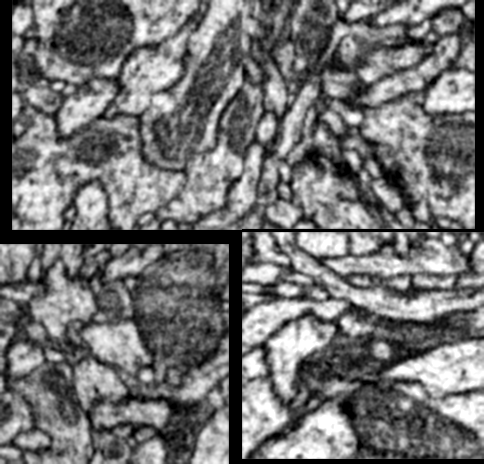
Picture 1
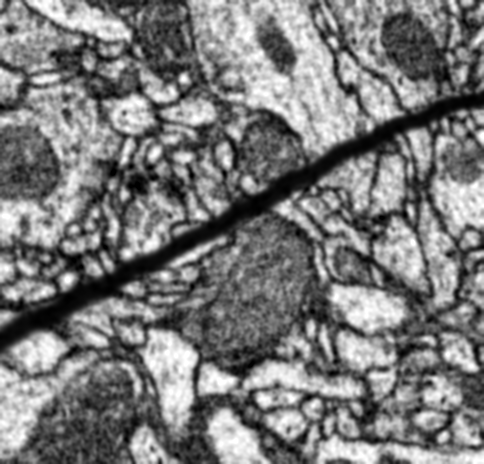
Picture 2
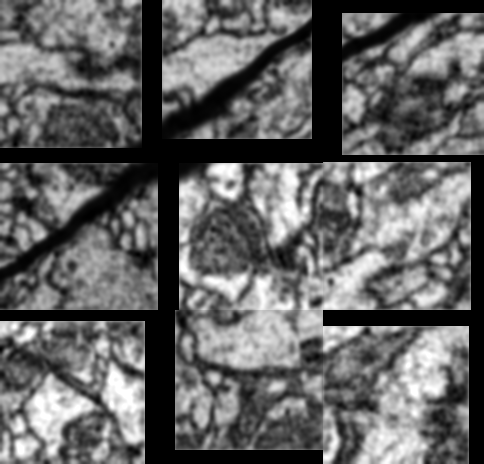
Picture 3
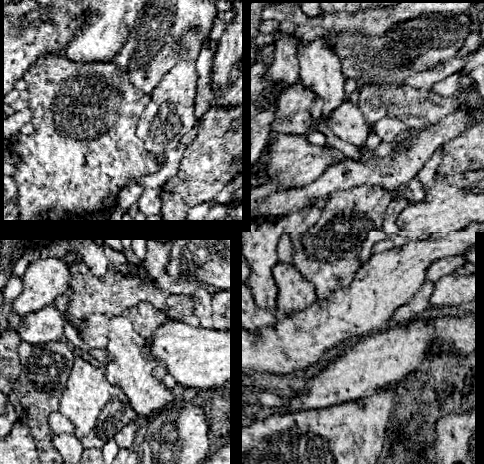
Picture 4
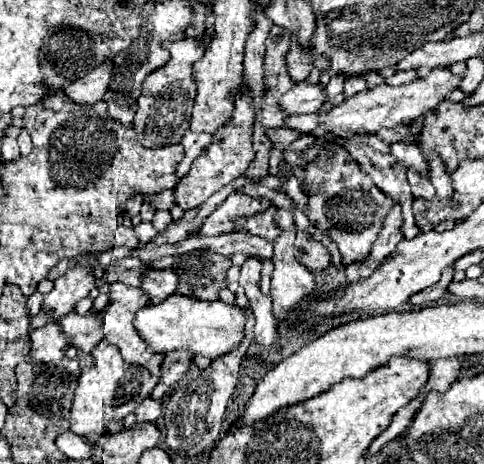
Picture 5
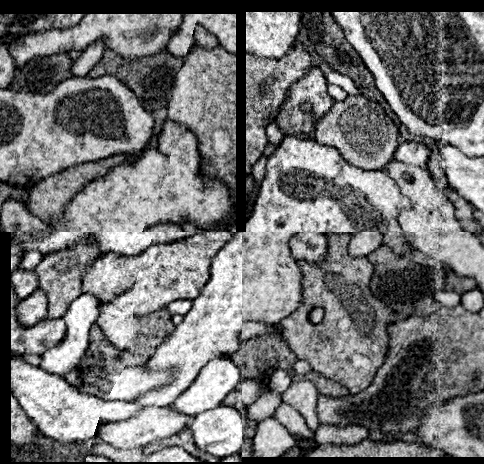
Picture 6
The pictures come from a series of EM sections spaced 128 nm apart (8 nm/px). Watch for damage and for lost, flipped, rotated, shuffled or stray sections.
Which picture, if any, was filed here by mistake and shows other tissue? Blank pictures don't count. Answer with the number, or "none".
6

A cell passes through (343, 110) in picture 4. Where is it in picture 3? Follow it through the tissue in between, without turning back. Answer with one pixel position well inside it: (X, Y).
(354, 102)

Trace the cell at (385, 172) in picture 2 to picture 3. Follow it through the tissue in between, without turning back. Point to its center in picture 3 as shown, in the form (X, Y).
(44, 299)

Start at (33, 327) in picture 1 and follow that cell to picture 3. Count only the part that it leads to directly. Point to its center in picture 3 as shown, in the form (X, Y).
(103, 342)

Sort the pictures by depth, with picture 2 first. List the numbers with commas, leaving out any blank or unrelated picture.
2, 1, 5, 4, 3

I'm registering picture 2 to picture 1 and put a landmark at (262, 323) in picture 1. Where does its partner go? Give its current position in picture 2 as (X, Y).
(207, 325)

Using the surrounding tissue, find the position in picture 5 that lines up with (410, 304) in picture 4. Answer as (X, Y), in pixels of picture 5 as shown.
(415, 297)

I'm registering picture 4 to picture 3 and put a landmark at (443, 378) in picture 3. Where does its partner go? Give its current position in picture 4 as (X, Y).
(459, 377)

